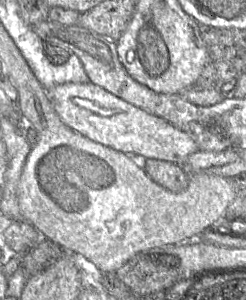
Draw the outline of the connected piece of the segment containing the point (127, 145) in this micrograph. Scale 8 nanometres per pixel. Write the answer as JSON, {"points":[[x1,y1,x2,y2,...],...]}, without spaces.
{"points":[[91,82,65,83,47,92,56,113,69,128,116,151,184,165,188,156,199,150,187,133,165,119,149,114]]}

